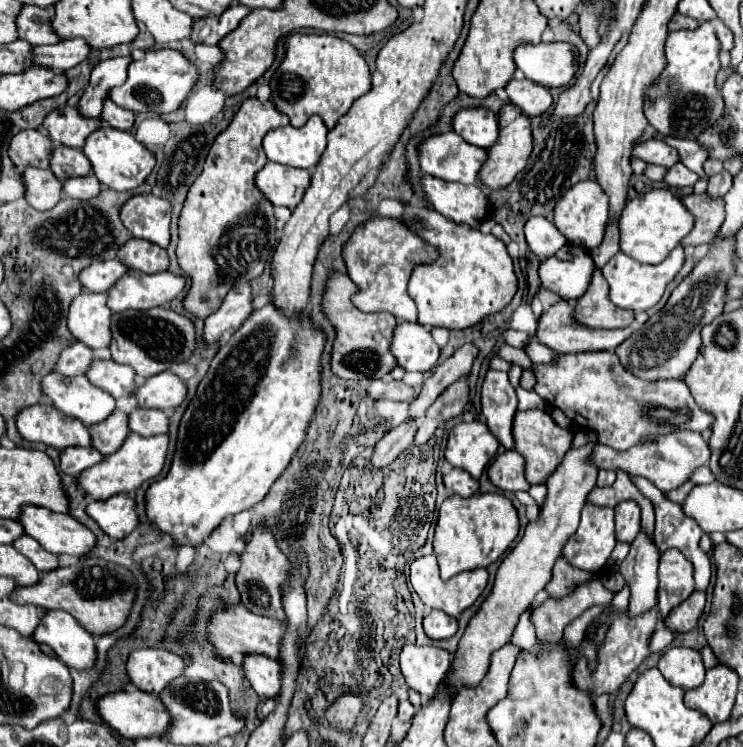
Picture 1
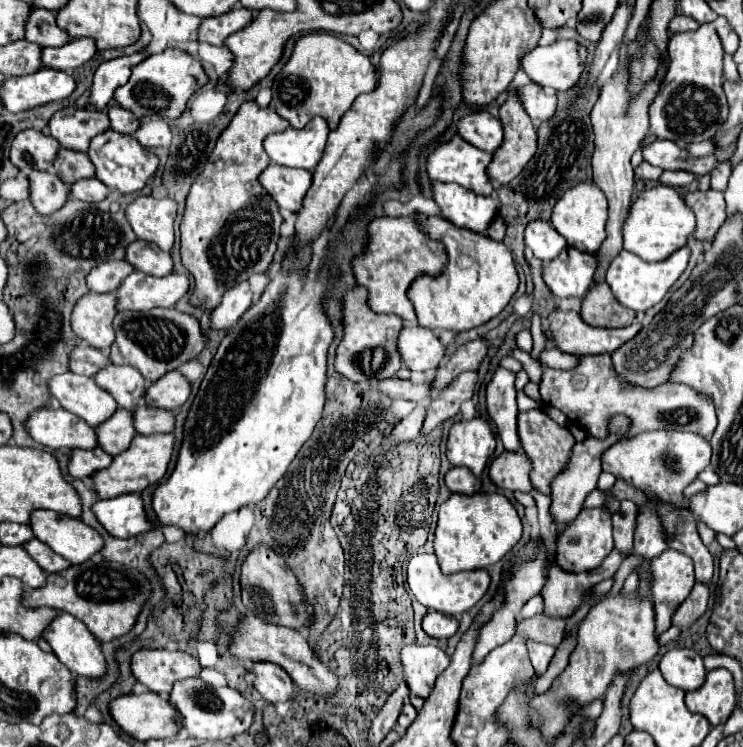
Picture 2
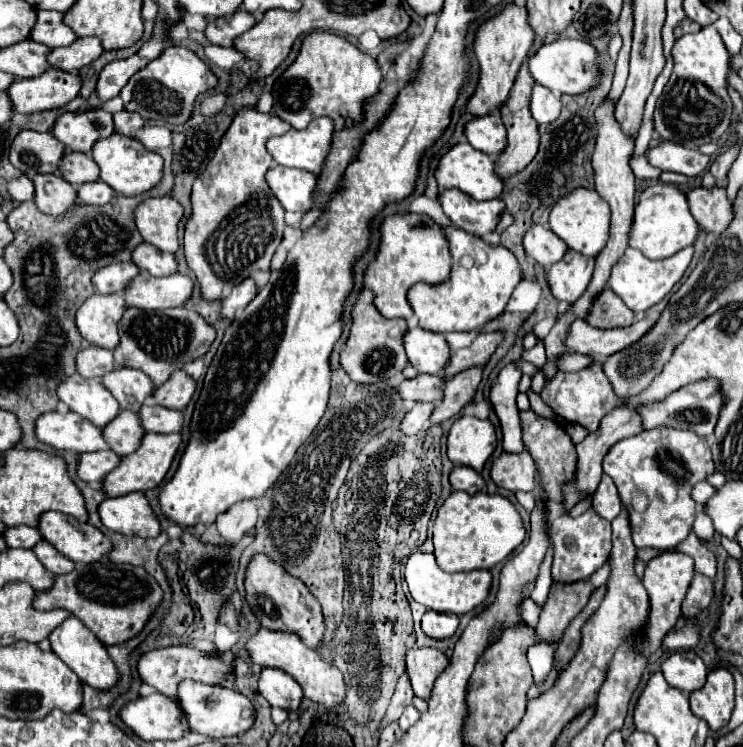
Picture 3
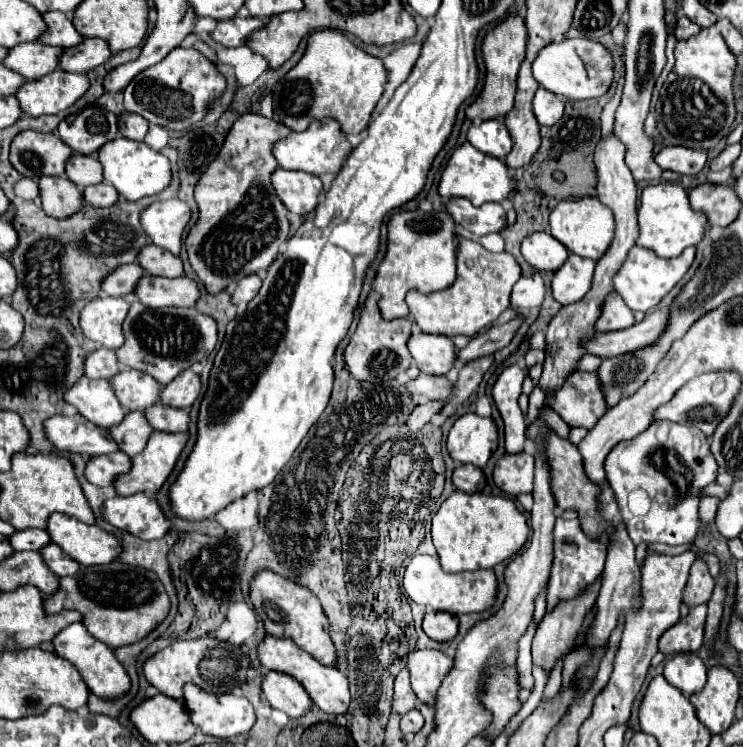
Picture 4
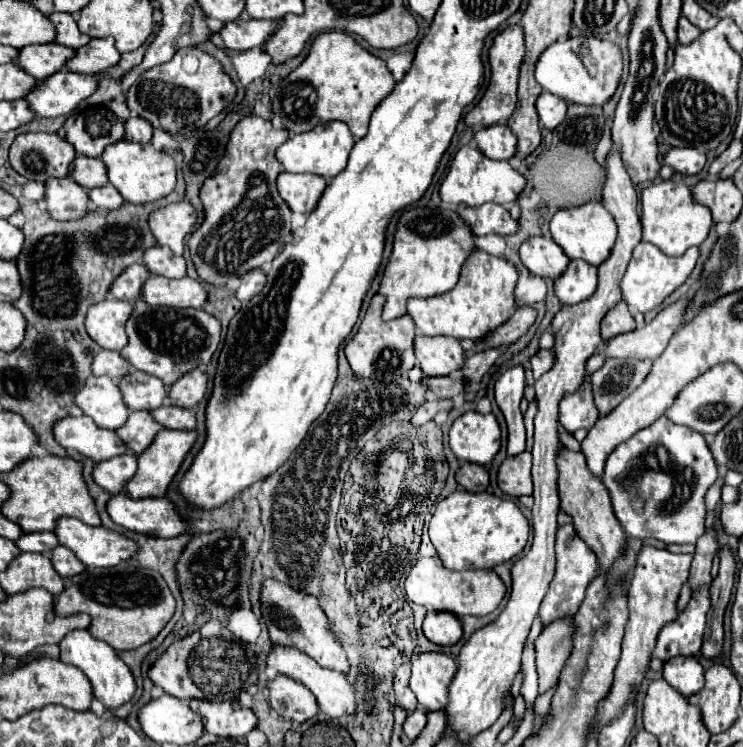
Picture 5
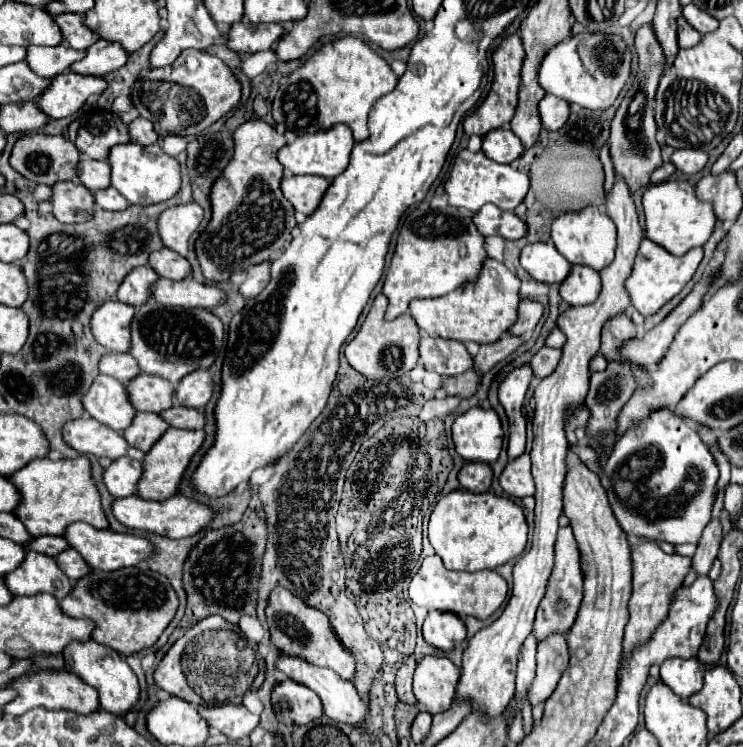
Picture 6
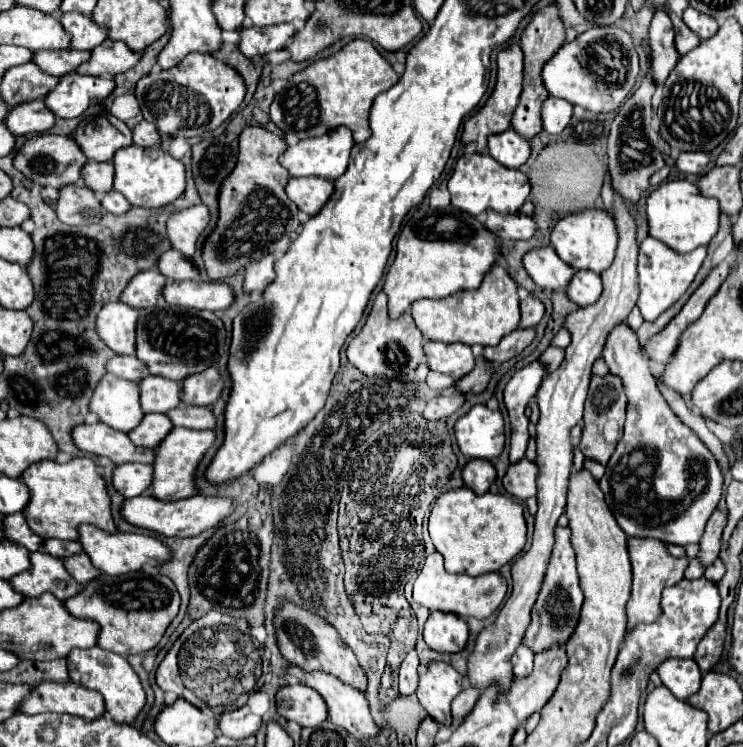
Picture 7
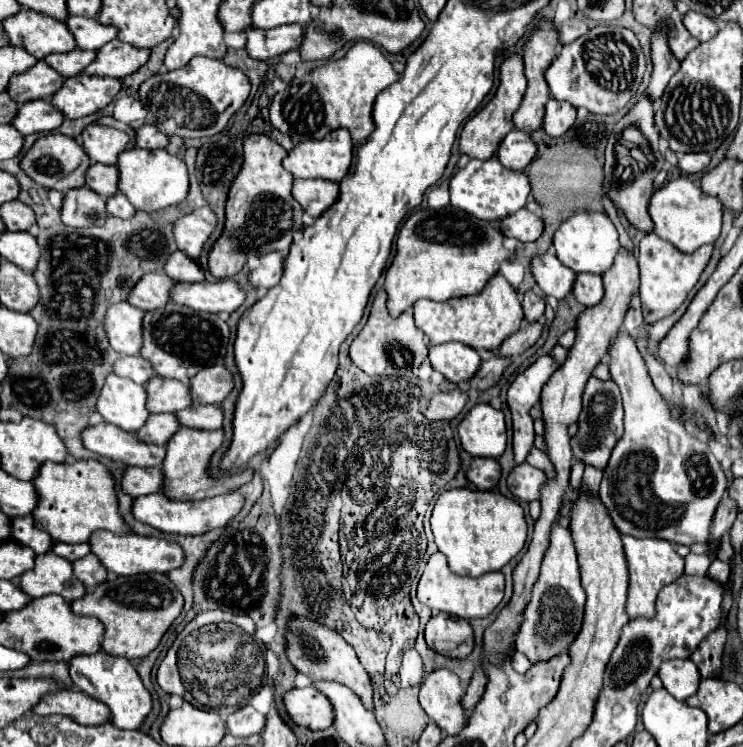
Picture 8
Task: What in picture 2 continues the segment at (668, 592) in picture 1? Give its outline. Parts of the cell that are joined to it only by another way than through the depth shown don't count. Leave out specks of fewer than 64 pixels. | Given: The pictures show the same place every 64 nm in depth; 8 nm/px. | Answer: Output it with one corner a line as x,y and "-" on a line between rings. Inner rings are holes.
668,548
662,552
662,556
650,562
650,578
650,596
654,604
658,638
672,626
676,608
682,604
682,600
686,600
696,582
692,560
686,554

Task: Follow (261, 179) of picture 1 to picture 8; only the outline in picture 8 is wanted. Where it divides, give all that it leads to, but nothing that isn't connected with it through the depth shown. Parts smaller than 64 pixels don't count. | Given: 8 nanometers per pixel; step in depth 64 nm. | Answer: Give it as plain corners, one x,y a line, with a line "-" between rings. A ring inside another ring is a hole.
294,180
292,196
300,202
306,214
318,218
338,200
340,188
328,180

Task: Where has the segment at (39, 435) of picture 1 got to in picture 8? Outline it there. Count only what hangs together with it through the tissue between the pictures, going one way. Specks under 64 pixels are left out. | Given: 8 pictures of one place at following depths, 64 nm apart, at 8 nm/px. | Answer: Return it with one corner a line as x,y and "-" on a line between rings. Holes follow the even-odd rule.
114,424
88,426
82,432
84,446
100,456
108,456
116,462
128,466
162,466
166,448
156,444
146,444
138,440
134,432
124,432

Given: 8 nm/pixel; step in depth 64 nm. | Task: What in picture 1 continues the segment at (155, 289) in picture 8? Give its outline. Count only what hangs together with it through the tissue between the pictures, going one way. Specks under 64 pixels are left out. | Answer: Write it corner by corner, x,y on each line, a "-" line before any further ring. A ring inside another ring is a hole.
118,260
92,262
80,274
80,282
82,282
81,294
90,292
90,294
106,294
108,296
108,286
112,286
114,280
120,280
120,276
124,276
124,272
128,272
128,268

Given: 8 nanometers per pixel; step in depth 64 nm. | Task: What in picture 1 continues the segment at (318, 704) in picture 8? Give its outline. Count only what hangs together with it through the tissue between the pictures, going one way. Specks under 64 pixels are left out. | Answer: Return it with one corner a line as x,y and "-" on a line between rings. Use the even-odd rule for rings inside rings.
250,654
244,660
244,672
258,696
276,698
280,694
280,664
276,660

